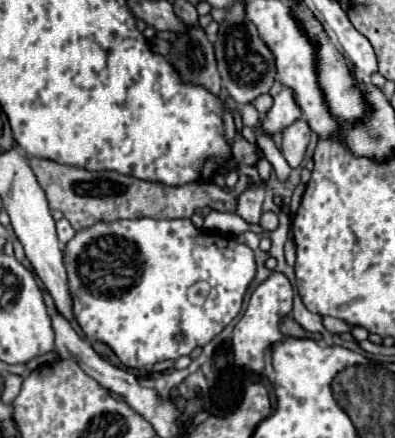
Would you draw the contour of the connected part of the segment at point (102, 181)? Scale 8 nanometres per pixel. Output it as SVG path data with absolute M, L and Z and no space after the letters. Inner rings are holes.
M28 158L28 164L46 192L48 204L52 210L60 210L64 218L74 226L74 230L90 228L94 222L116 222L122 218L158 218L158 220L174 220L174 218L190 218L196 208L212 208L220 212L236 212L238 198L246 186L252 186L248 176L240 176L236 186L224 190L212 182L190 182L182 186L166 186L162 182L140 180L134 176L124 176L118 172L90 172L76 166L58 164L54 160L44 158Z

